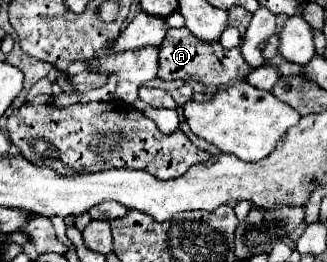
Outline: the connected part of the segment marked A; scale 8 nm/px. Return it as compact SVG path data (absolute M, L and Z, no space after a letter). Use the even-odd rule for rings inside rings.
M187 27L181 29L169 29L167 37L163 39L161 47L159 47L159 73L157 77L163 81L173 81L173 79L195 79L205 83L207 87L221 87L231 83L237 77L245 77L249 71L253 71L243 57L239 57L239 47L233 49L225 49L221 43L215 45L207 45L203 41L199 41L195 35L191 35L191 31Z

